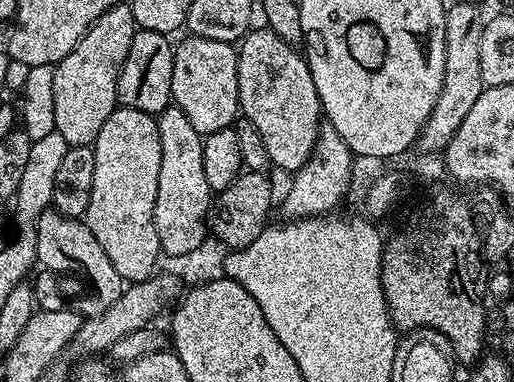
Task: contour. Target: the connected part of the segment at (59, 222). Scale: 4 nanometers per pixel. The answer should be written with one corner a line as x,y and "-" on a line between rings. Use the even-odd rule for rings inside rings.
52,209
41,214
37,226
37,263
49,271
74,271
85,278
89,292
75,303
82,316
99,315
119,301
123,280
115,273
115,265
111,265
107,253
103,253
103,245
95,241
89,224
80,219
72,219

